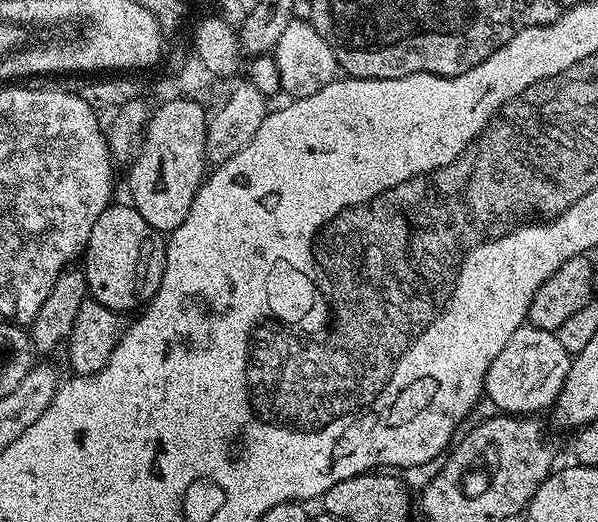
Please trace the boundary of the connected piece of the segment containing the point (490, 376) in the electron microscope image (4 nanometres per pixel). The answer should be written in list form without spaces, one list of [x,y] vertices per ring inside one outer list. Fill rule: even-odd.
[[[529,324],[522,325],[486,371],[485,395],[504,414],[526,416],[538,414],[544,408],[549,409],[563,386],[566,355],[557,333]]]

